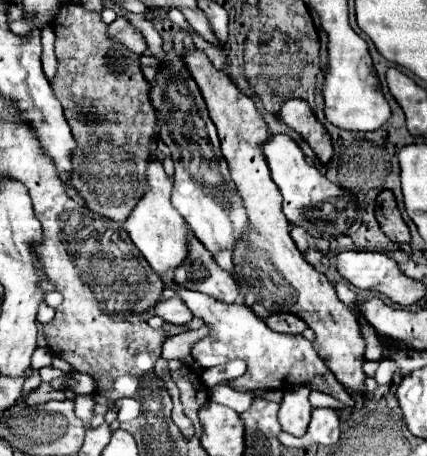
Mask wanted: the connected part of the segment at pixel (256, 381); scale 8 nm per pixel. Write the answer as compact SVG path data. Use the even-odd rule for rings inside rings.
M173 280L169 286L175 290L175 294L185 302L185 306L191 310L195 318L201 318L203 324L209 326L209 334L195 342L191 346L191 356L203 366L217 366L225 364L229 360L241 358L247 362L247 372L233 380L235 386L247 388L247 390L261 390L261 388L275 388L275 390L287 390L293 386L313 386L315 390L321 390L325 394L335 396L343 404L347 404L347 410L339 410L341 420L347 420L353 412L353 398L351 394L337 382L337 378L329 372L329 368L321 362L319 354L313 350L313 344L305 340L301 334L279 334L273 332L261 318L257 318L245 304L225 304L217 302L207 294L187 290Z

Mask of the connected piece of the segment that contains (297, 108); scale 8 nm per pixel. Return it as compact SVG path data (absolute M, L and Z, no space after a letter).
M293 98L283 102L279 118L293 128L315 152L315 158L319 164L327 164L333 156L333 146L329 140L329 134L323 130L323 126L317 122L315 114L311 112L309 104L305 100Z

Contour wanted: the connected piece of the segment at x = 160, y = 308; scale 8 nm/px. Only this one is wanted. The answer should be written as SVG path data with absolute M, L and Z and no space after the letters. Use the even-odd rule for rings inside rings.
M177 296L159 300L153 310L141 312L141 318L145 318L145 320L149 320L151 316L161 316L165 322L173 322L173 324L187 324L193 318L191 314L187 314L187 308L183 306L181 300L177 300Z

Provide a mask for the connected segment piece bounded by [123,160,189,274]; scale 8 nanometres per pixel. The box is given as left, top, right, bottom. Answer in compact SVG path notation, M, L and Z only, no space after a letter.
M159 160L149 162L145 174L147 174L145 176L147 190L141 196L141 202L137 202L135 210L129 214L123 228L127 230L127 234L135 242L135 246L141 250L141 254L147 258L151 268L157 274L163 274L167 270L175 270L185 260L189 228L187 228L187 222L181 218L181 214L177 210L173 210L173 206L171 206L169 198L171 198L173 182L167 178L163 164Z

